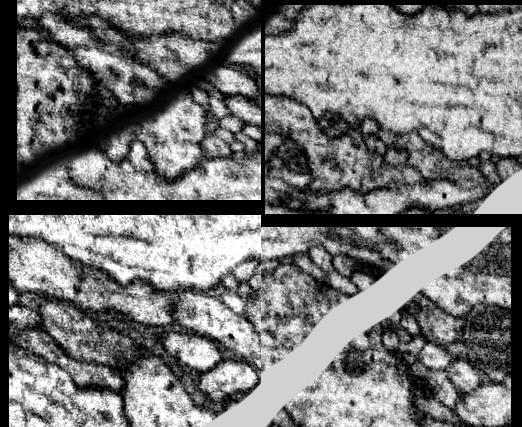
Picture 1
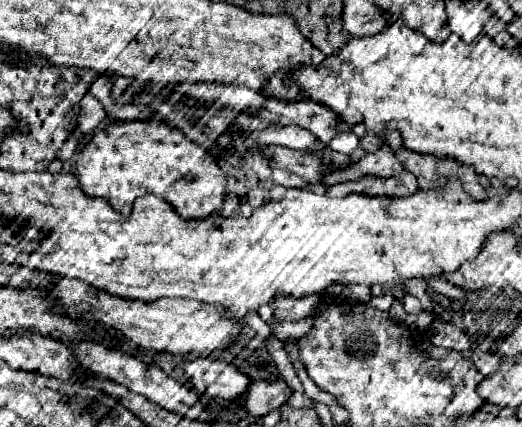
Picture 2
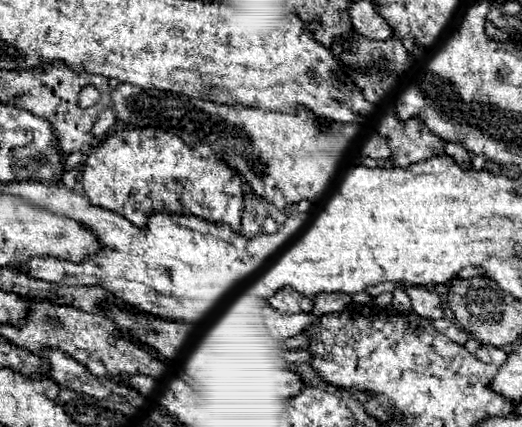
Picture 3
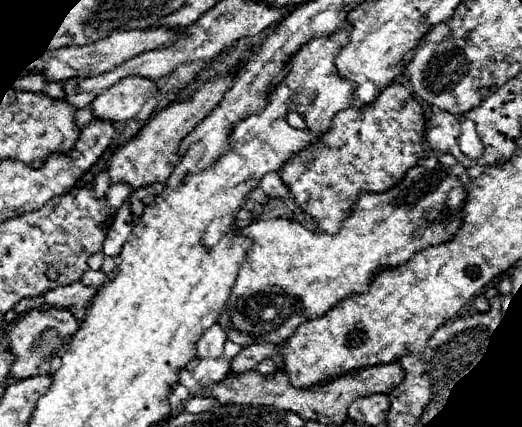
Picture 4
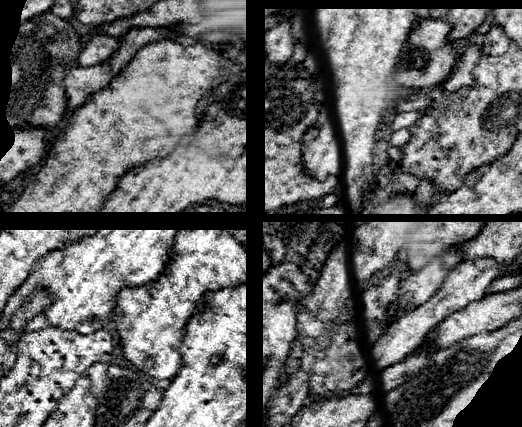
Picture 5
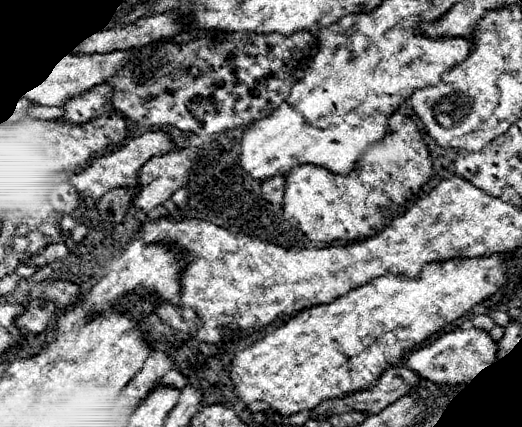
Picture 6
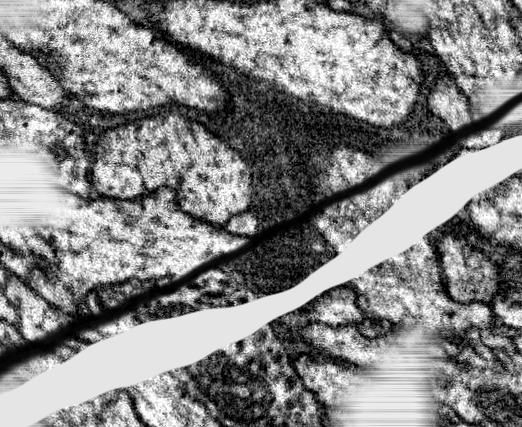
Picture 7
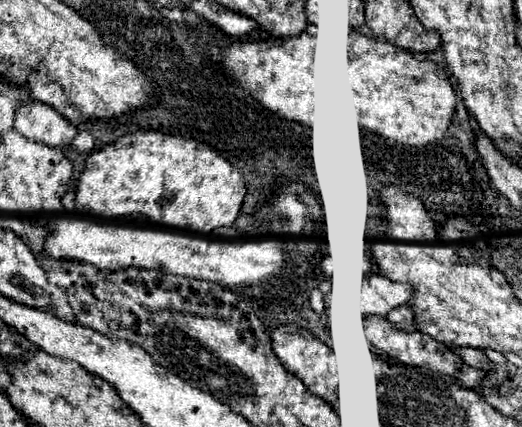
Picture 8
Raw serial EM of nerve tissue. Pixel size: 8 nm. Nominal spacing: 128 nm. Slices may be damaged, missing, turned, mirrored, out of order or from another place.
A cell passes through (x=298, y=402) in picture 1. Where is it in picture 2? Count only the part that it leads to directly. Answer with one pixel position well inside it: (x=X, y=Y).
(x=389, y=377)

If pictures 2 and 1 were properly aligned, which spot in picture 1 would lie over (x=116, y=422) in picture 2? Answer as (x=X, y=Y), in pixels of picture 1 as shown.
(x=111, y=404)

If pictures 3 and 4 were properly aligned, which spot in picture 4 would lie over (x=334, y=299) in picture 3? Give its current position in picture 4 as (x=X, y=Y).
(x=137, y=222)

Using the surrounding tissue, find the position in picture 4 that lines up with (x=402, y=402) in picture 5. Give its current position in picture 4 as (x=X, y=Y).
(x=148, y=6)

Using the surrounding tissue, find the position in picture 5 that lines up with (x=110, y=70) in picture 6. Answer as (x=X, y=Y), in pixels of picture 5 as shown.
(x=438, y=301)

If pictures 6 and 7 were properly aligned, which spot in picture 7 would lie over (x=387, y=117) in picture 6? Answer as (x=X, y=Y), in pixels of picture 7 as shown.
(x=102, y=192)

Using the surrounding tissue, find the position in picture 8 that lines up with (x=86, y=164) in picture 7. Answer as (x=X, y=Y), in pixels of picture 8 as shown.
(x=61, y=192)

